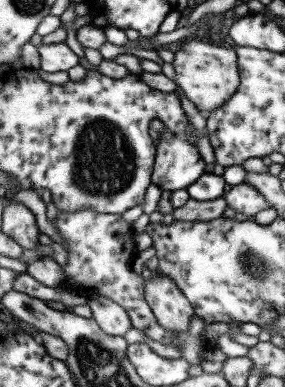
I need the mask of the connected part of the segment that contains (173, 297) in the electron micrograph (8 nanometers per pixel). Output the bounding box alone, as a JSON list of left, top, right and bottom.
[143,271,195,333]

